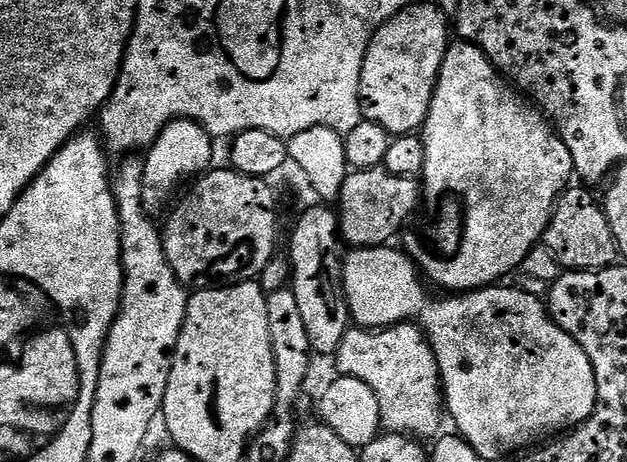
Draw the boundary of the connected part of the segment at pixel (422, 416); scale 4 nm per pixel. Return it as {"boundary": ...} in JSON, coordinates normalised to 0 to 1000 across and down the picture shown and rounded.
{"boundary":[[[644,697],[611,714],[558,708],[533,781],[541,814],[568,820],[598,853],[608,913],[617,931],[670,950],[691,948],[702,933],[708,909],[702,799],[689,749],[667,703]]]}

